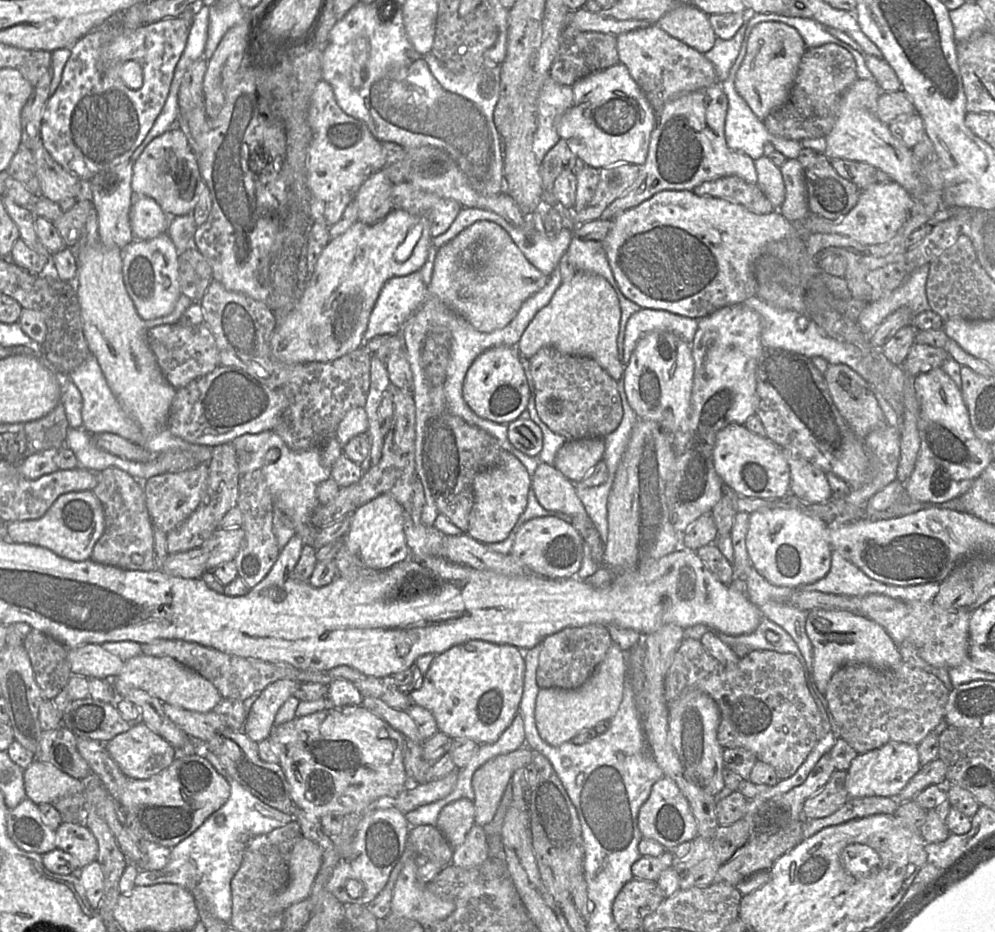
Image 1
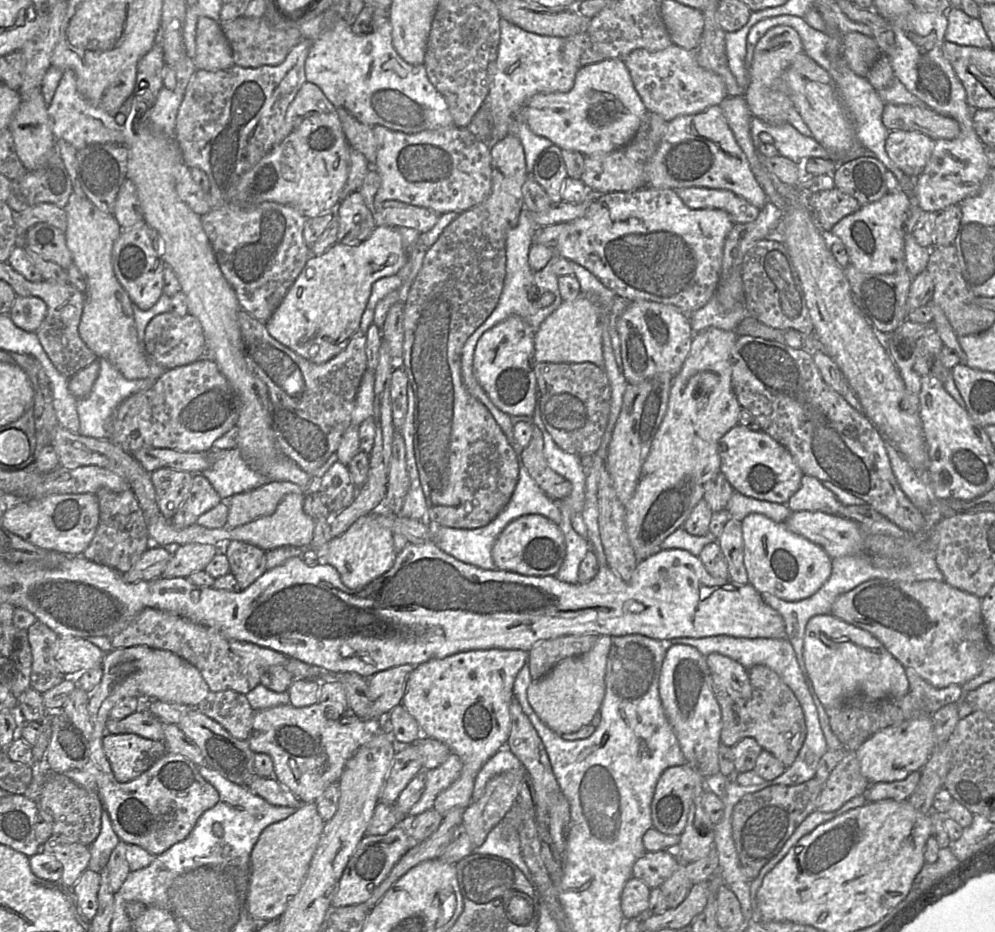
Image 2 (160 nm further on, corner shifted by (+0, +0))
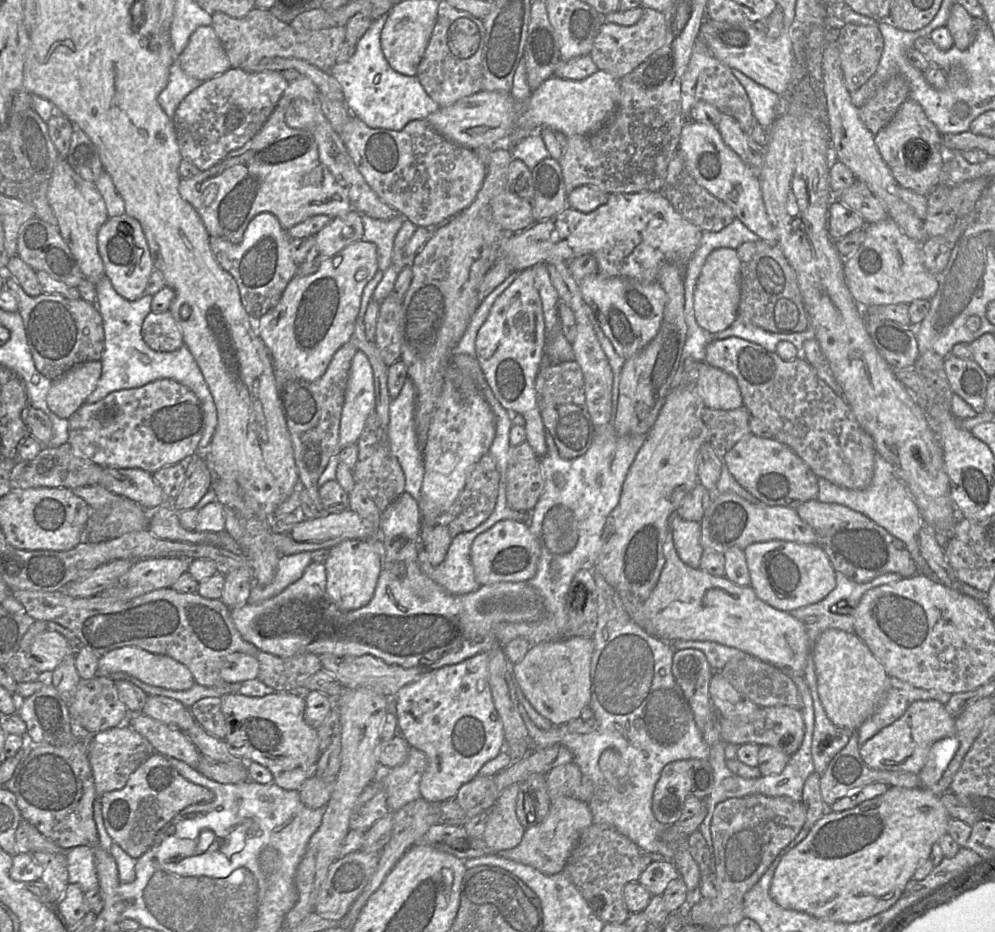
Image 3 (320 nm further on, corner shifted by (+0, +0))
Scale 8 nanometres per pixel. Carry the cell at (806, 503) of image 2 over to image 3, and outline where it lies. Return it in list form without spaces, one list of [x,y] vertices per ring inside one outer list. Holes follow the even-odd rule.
[[[816,498],[802,503],[796,511],[814,530],[816,544],[827,554],[834,570],[850,580],[866,583],[886,573],[897,573],[902,577],[917,573],[905,544],[867,516],[847,506],[820,502]]]

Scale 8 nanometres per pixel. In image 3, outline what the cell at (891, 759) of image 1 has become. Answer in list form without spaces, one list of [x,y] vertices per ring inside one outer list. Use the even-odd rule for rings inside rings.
[[[936,700],[915,701],[901,717],[863,743],[859,754],[865,764],[873,769],[919,774],[932,745],[954,732],[955,719],[946,711],[945,705]]]

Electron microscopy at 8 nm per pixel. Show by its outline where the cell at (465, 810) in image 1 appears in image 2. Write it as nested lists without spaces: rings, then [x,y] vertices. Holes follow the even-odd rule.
[[[520,649],[468,650],[430,659],[409,673],[402,705],[418,722],[423,736],[445,743],[462,763],[459,776],[435,798],[433,808],[440,814],[470,804],[479,770],[500,748],[507,746],[513,685],[528,656],[529,651]]]

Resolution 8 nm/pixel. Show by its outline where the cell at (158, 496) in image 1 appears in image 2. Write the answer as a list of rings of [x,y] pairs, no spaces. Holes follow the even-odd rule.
[[[171,468],[150,473],[156,493],[156,502],[162,516],[171,520],[187,498],[194,474]]]

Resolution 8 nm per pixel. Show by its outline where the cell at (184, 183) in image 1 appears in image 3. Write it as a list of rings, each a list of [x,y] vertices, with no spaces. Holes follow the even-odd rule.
[[[305,76],[289,82],[276,108],[251,140],[230,152],[211,168],[200,171],[191,178],[181,178],[178,187],[180,196],[196,210],[210,236],[239,243],[249,222],[260,213],[274,215],[282,228],[288,231],[312,216],[327,215],[334,218],[344,216],[353,209],[344,188],[320,162],[313,135],[306,130],[290,128],[285,123],[285,109],[291,100],[301,98],[318,104],[318,91],[314,83]]]

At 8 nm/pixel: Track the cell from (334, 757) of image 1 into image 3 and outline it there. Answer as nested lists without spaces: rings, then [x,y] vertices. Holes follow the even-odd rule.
[[[274,692],[269,695],[262,697],[250,697],[244,696],[239,693],[226,694],[221,697],[221,709],[227,721],[227,735],[225,737],[225,742],[229,745],[231,752],[241,758],[246,762],[257,762],[265,767],[267,767],[273,774],[274,783],[286,790],[299,790],[303,782],[312,774],[316,772],[317,761],[320,756],[319,749],[319,738],[317,734],[317,728],[311,727],[304,719],[305,710],[305,695],[289,692]]]

